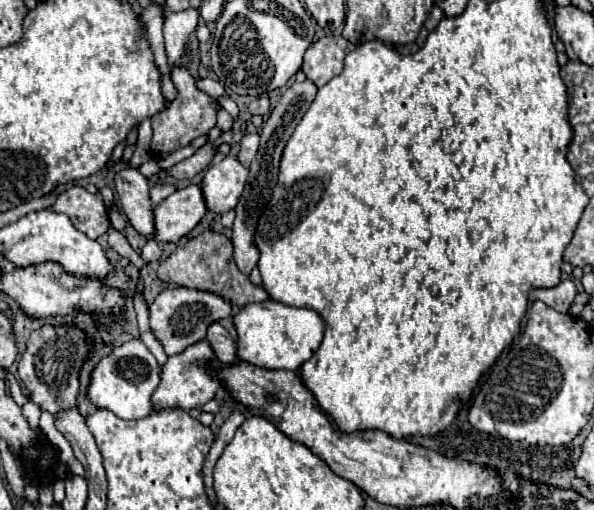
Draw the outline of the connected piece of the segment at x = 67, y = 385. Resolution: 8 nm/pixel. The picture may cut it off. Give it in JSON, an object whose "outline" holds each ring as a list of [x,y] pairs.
{"outline":[[[44,325],[30,335],[30,345],[18,363],[18,375],[30,391],[30,399],[44,411],[58,413],[62,405],[74,405],[78,395],[78,371],[86,361],[90,343],[86,335],[74,325]]]}

